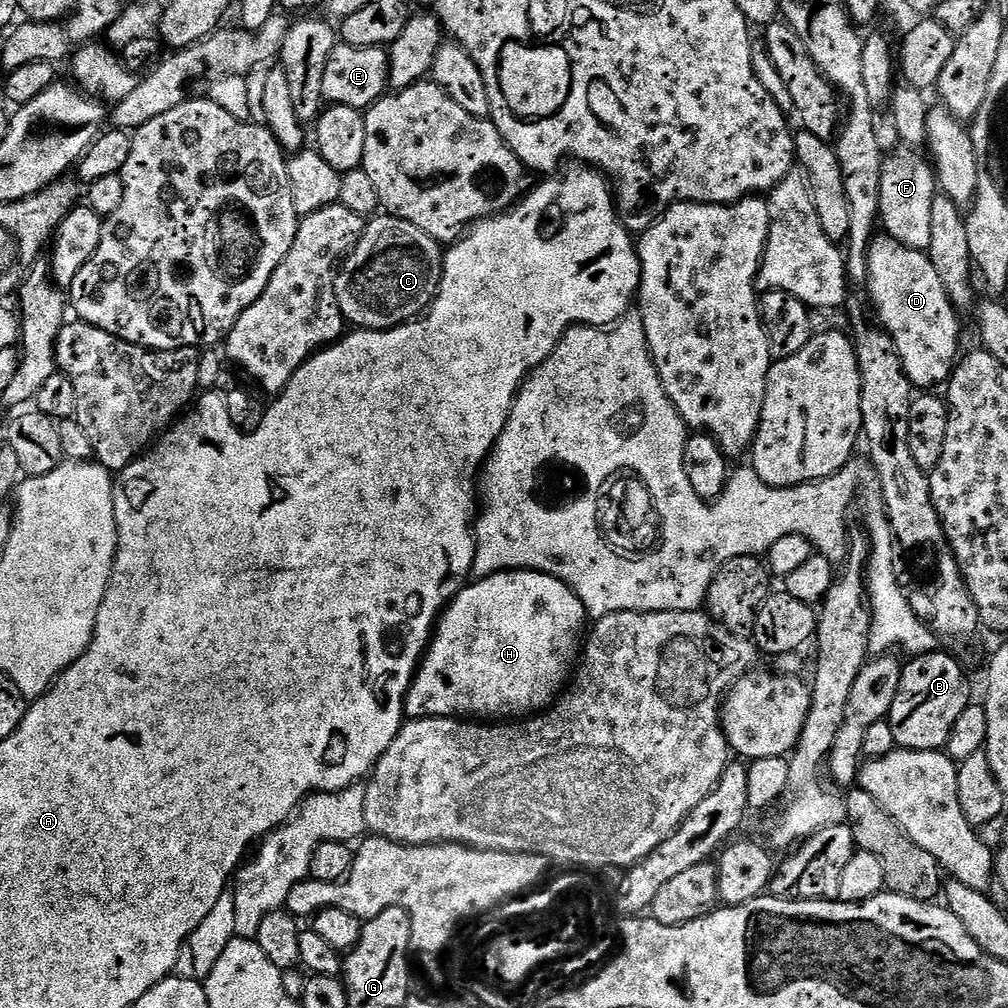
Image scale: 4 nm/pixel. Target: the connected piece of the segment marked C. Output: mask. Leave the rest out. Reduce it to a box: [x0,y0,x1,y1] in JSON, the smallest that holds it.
[336,214,444,332]

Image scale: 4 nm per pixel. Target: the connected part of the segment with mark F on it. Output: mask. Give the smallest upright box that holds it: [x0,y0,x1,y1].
[878,146,938,250]

